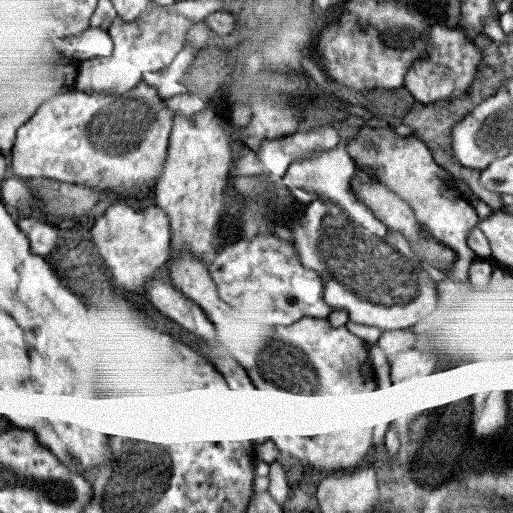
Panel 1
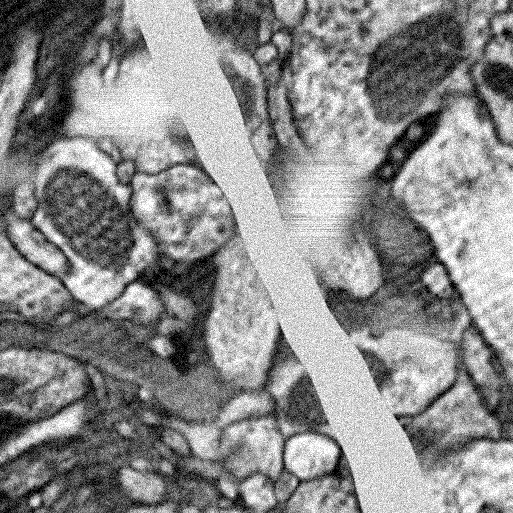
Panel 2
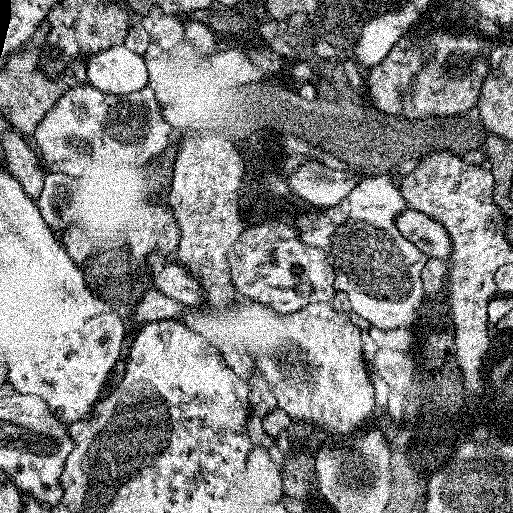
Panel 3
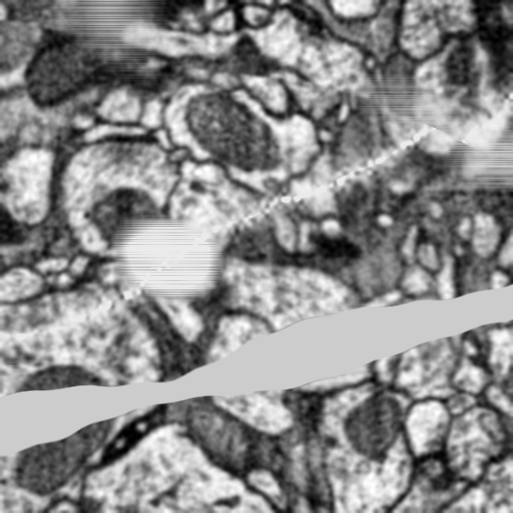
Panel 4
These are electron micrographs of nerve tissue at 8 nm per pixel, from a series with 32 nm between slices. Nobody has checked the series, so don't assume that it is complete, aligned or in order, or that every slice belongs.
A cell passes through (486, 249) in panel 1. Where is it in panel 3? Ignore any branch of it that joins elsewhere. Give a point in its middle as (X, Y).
(509, 275)

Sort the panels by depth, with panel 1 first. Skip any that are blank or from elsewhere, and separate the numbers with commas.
1, 4, 2, 3

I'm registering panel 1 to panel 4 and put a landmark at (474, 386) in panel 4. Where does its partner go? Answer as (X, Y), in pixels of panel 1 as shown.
(120, 0)

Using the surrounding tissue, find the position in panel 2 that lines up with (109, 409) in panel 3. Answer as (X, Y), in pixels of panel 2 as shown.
(432, 99)

